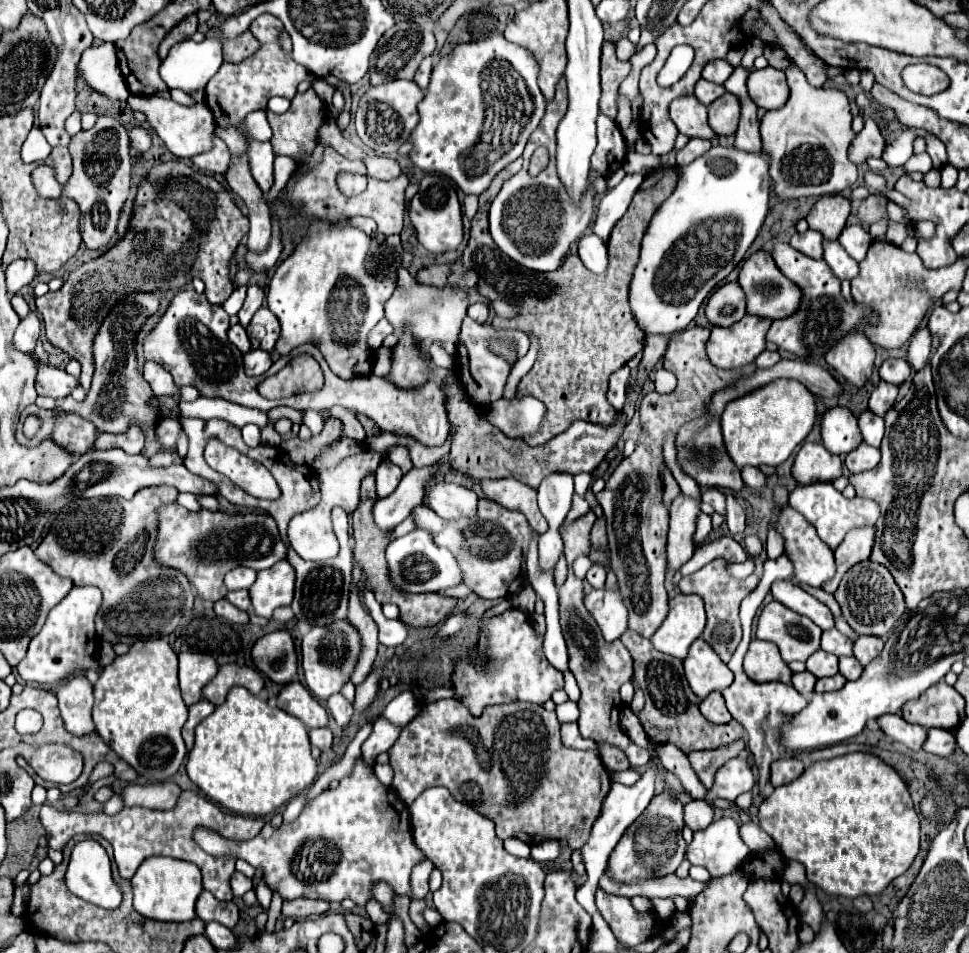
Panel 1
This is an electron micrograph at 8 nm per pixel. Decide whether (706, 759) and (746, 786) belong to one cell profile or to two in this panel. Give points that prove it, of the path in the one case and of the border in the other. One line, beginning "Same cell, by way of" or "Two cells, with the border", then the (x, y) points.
Two cells, with the border (707, 789), (710, 789), (712, 787), (716, 772), (728, 760), (742, 756)

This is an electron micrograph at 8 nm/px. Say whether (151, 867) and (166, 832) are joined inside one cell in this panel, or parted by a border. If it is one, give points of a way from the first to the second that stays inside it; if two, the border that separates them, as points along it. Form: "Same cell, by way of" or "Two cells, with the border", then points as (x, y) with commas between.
Two cells, with the border (131, 879), (146, 858), (150, 858), (150, 856), (167, 856), (196, 864), (201, 870), (203, 889)

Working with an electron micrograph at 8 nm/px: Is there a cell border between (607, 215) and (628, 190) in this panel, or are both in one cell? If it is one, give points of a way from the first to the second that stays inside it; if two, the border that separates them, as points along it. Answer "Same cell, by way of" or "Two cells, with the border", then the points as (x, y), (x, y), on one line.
Same cell, by way of (615, 203)

